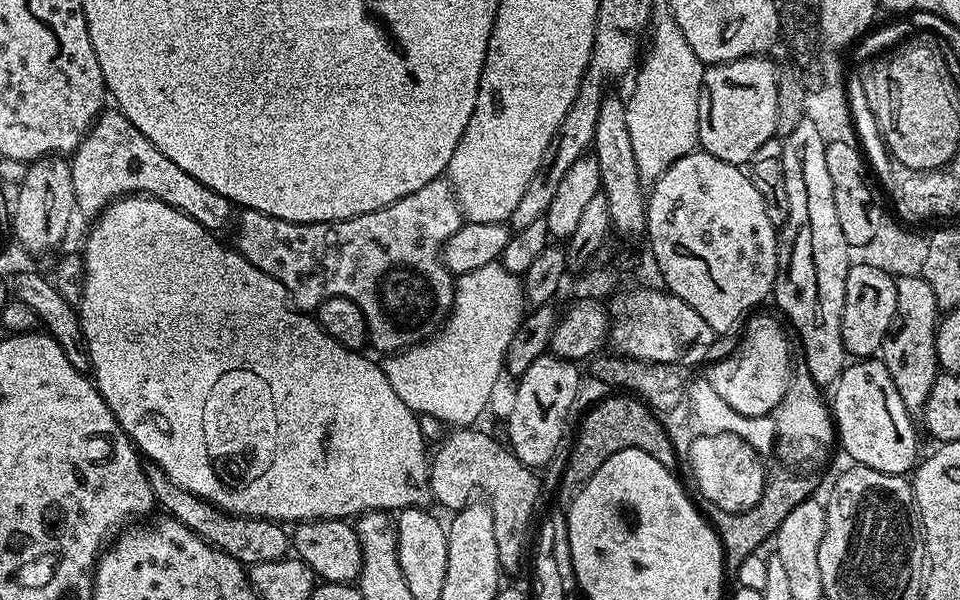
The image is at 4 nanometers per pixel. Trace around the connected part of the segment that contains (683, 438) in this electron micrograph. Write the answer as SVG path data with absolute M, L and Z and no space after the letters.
M705 377L692 381L685 389L684 403L681 410L663 413L661 423L667 431L675 450L687 448L698 439L711 439L716 434L724 432L734 435L746 442L756 445L758 449L769 451L770 445L776 440L775 420L772 416L754 416L727 405Z

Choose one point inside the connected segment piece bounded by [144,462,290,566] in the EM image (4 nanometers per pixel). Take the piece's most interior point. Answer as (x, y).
(248, 540)

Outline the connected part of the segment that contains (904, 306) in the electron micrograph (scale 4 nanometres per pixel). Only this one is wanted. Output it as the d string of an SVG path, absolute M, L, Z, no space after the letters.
M921 274L919 276L898 276L896 282L896 313L892 319L891 331L884 339L882 359L886 370L890 370L890 378L894 378L894 386L898 386L898 394L902 394L902 402L913 418L924 415L926 400L934 386L938 375L938 361L936 359L936 330L942 316L942 309L936 304L934 290L930 290L930 282Z

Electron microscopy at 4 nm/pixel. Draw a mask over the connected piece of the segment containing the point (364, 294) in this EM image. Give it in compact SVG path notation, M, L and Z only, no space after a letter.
M441 178L382 210L329 224L295 224L245 208L239 213L235 225L234 244L248 261L258 266L258 270L280 280L293 305L302 312L311 313L322 301L335 296L353 300L358 310L362 310L368 327L367 343L376 344L377 350L383 354L395 354L435 336L448 319L456 293L456 280L444 265L442 253L444 243L459 230L461 223L462 213L456 194L451 183Z

